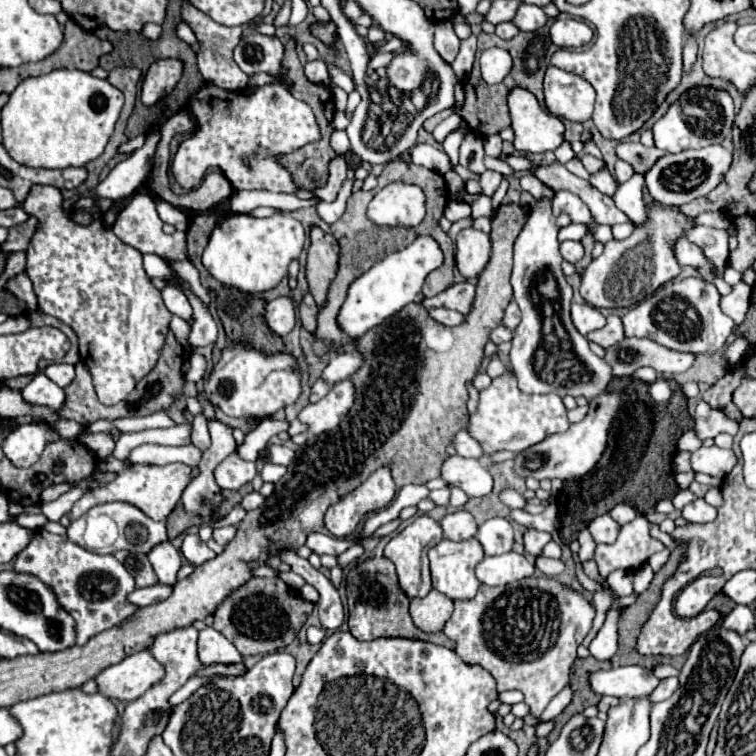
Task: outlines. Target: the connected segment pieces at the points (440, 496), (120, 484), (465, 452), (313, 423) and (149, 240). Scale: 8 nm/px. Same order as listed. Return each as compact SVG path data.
M447 486L443 490L431 490L429 500L433 500L437 506L449 506L449 496L451 496L451 490Z
M131 464L123 472L117 474L111 482L105 482L93 490L89 490L81 500L77 500L69 512L69 518L79 518L87 510L91 510L97 504L105 502L127 502L131 506L137 506L143 514L147 514L153 520L165 520L167 514L177 506L179 494L183 494L183 486L191 480L191 466L185 464L165 464L165 466L155 466L155 464Z
M463 430L453 436L451 446L455 448L455 452L459 456L471 456L471 458L481 458L483 456L483 450L479 450L479 442L475 442L475 438L471 438Z
M347 378L333 384L331 392L323 400L305 406L303 412L299 414L299 420L309 424L311 434L321 434L337 428L341 420L347 416L353 402L355 402L355 386L353 380Z
M133 194L129 204L119 212L115 224L113 224L113 234L133 246L135 250L139 250L141 254L157 254L169 268L173 262L181 262L187 258L187 248L185 248L185 232L175 232L173 236L165 234L163 230L163 222L161 218L157 216L157 210L155 210L155 204L149 196L141 196L141 194Z

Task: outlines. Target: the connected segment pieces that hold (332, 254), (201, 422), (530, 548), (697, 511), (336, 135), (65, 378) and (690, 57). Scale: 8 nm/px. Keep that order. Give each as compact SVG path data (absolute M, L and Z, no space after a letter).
M319 226L309 230L309 250L307 250L307 282L317 306L323 306L327 290L335 278L339 244L331 234L325 234Z
M197 414L193 420L193 434L191 434L191 442L205 452L211 446L211 438L209 438L209 430L207 430L207 420L203 418L203 414Z
M527 530L525 532L525 540L523 540L523 546L525 546L525 552L531 554L531 556L539 556L543 546L551 540L551 536L547 532L539 532L539 530Z
M697 498L691 504L687 504L683 508L683 518L687 522L697 522L697 524L705 524L705 522L713 522L717 518L717 508L707 504L705 498Z
M335 130L333 132L333 136L331 136L331 148L337 154L345 154L349 150L349 138L347 138L345 130Z
M57 362L57 364L49 364L45 368L45 374L61 388L65 388L73 378L75 378L75 368L71 364L63 364L63 362Z
M691 38L691 42L683 44L683 68L685 68L685 72L691 70L695 56L697 56L697 42L695 42L695 38Z

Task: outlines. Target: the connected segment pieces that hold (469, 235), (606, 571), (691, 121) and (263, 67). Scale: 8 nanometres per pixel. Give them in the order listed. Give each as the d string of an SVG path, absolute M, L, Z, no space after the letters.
M465 228L457 236L457 268L459 272L471 280L479 276L489 262L491 256L491 240L489 234L477 228Z
M638 514L634 520L621 526L615 544L597 546L595 558L601 576L609 576L617 568L633 572L651 554L663 550L663 544L651 538L651 524L644 515Z
M701 86L689 88L653 124L655 146L665 152L675 154L675 152L683 152L689 148L705 148L711 144L721 144L721 140L731 134L733 118L735 118L733 98L729 96L727 90L701 88Z
M259 32L247 34L241 38L241 44L233 50L233 58L237 66L249 76L257 72L283 76L283 44L279 42L279 38L263 36Z

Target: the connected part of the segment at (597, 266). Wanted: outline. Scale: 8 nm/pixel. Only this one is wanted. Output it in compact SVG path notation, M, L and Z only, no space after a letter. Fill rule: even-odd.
M647 206L647 220L643 224L633 224L633 232L625 240L611 240L605 250L595 258L583 274L581 296L595 308L621 308L633 306L647 296L651 296L661 284L673 280L681 266L675 258L675 240L685 236L693 228L693 218L683 214L677 206Z

